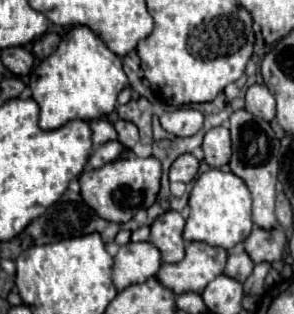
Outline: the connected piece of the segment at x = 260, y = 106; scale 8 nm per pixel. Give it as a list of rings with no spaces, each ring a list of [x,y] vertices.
[[[251,85],[247,89],[247,101],[245,109],[265,121],[273,121],[275,117],[275,97],[269,93],[265,85]]]

